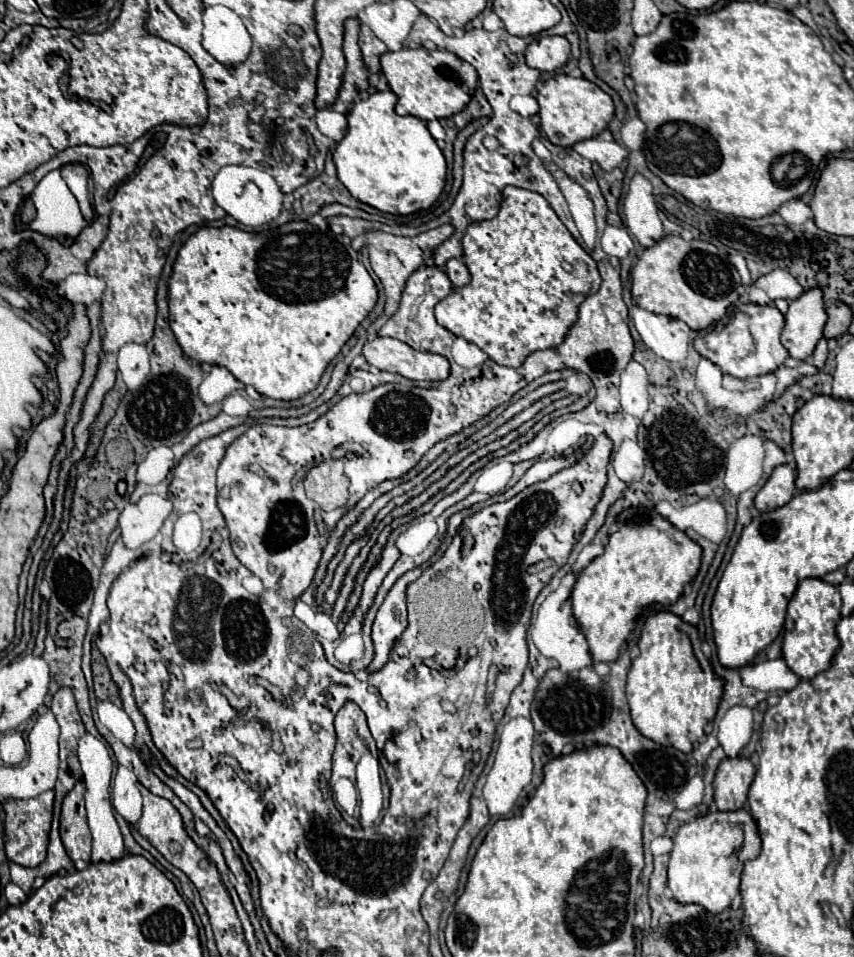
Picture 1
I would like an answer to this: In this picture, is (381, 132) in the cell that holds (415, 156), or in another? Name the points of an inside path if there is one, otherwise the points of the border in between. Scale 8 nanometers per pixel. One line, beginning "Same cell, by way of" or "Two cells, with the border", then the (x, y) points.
Same cell, by way of (398, 144)

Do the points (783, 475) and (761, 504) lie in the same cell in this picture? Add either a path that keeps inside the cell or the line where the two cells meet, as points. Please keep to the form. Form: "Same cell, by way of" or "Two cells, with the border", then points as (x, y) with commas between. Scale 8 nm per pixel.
Same cell, by way of (770, 490)

